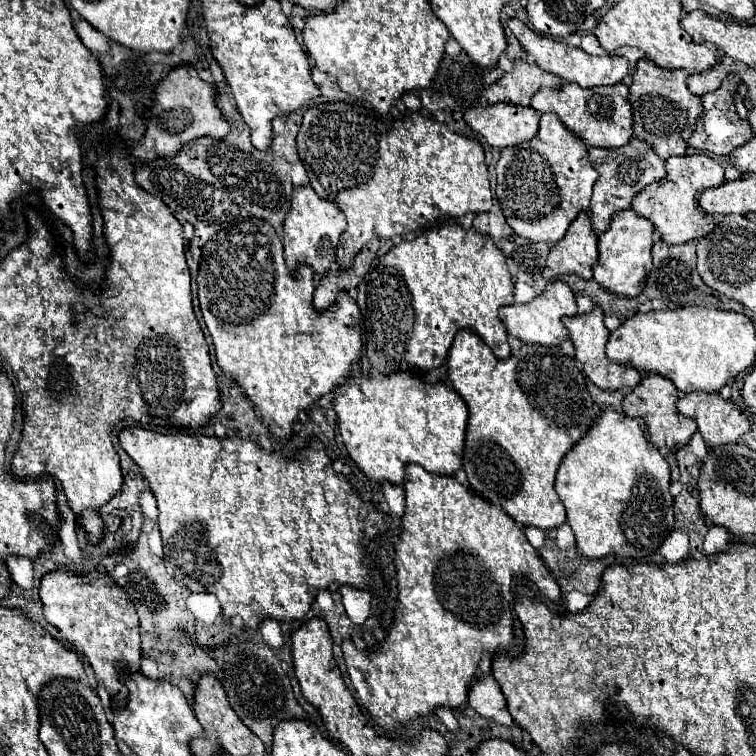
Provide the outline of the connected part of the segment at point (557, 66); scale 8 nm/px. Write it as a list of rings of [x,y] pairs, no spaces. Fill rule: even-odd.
[[[517,17],[507,21],[507,27],[513,31],[513,35],[519,39],[519,43],[523,45],[523,49],[535,59],[535,63],[549,73],[555,73],[559,77],[563,77],[565,81],[577,83],[581,87],[599,87],[599,85],[615,85],[619,81],[623,81],[629,75],[629,61],[625,57],[617,57],[617,55],[605,55],[605,57],[595,57],[585,53],[579,47],[567,45],[567,43],[559,43],[549,35],[537,33],[531,27],[527,27],[523,21],[519,21]]]

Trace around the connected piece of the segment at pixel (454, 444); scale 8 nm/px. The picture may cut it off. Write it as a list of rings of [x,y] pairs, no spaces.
[[[413,371],[351,375],[337,387],[333,409],[345,447],[359,469],[377,483],[403,483],[405,467],[419,463],[429,473],[453,475],[461,469],[467,405],[443,381],[427,383]]]

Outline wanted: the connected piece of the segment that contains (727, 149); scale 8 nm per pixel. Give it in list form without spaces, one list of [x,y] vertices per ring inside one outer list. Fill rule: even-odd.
[[[725,79],[725,83],[719,87],[719,91],[713,91],[711,95],[703,95],[703,115],[699,123],[695,125],[695,131],[691,133],[689,145],[695,147],[701,153],[709,155],[729,155],[743,143],[747,143],[753,137],[753,129],[747,119],[741,119],[735,109],[735,91],[737,91],[737,81],[735,79]]]

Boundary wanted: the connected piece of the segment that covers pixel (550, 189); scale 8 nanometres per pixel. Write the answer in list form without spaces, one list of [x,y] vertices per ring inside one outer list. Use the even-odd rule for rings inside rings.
[[[543,113],[537,137],[501,151],[495,165],[497,199],[511,229],[531,241],[557,243],[563,239],[571,221],[589,209],[591,189],[597,181],[587,145],[567,129],[555,113]]]

